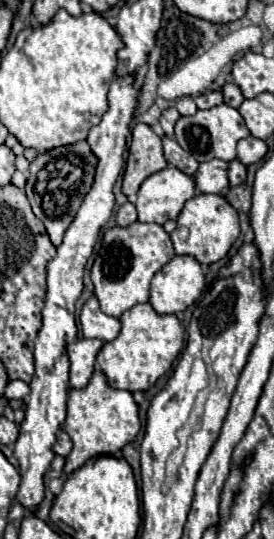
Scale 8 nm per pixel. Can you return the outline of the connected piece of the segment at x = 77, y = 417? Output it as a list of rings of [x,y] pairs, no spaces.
[[[94,371],[90,383],[84,389],[70,391],[64,431],[70,435],[74,443],[74,449],[66,457],[66,465],[64,465],[64,473],[70,475],[76,469],[80,469],[88,459],[100,455],[116,455],[124,445],[134,441],[134,437],[140,431],[138,405],[134,403],[132,393],[110,389],[106,377],[100,371]]]

